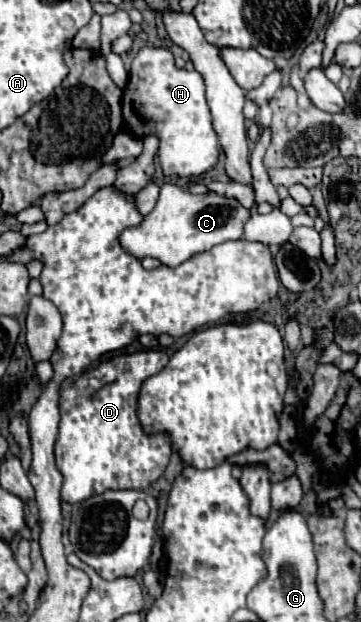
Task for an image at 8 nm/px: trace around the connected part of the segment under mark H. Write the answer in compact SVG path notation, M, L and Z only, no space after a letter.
M143 47L135 55L129 71L129 81L123 89L123 125L125 129L139 139L155 135L159 139L159 163L163 173L177 175L177 177L191 177L203 175L205 171L213 169L219 159L219 141L217 133L213 131L213 119L205 101L205 83L201 73L177 69L173 55L169 49L163 47Z

